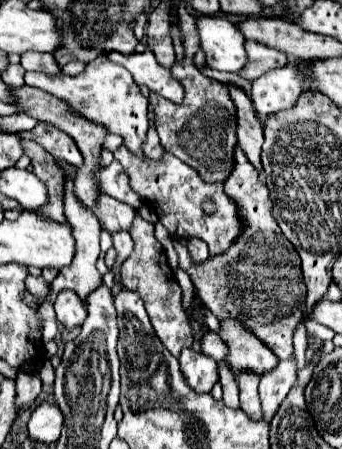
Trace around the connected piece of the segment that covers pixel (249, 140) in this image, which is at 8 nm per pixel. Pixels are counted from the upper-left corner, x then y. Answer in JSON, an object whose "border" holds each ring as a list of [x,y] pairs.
{"border":[[[227,84],[231,90],[231,98],[233,104],[237,106],[237,138],[239,144],[243,148],[243,152],[247,154],[249,162],[263,172],[261,166],[261,144],[263,144],[263,128],[261,122],[255,116],[255,108],[249,100],[249,96],[235,84]]]}

